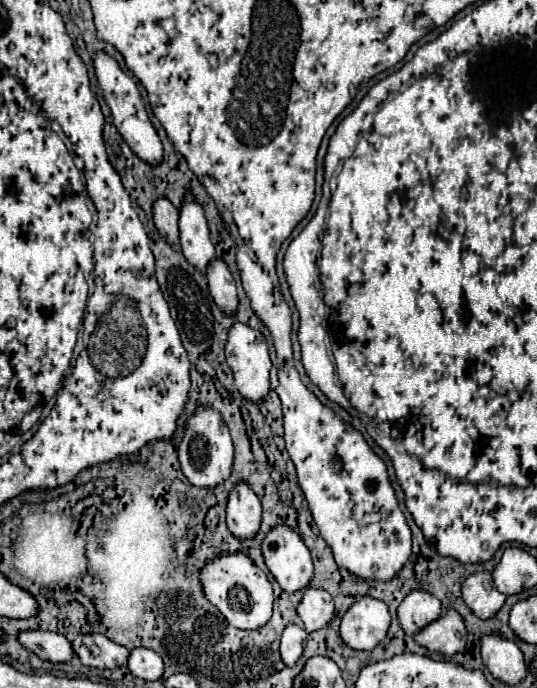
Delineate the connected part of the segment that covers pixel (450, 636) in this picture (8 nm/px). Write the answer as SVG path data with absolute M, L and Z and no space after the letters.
M450 608L442 612L440 618L422 628L414 640L428 650L452 656L456 652L462 652L466 646L466 622L462 616L458 616L458 612Z

